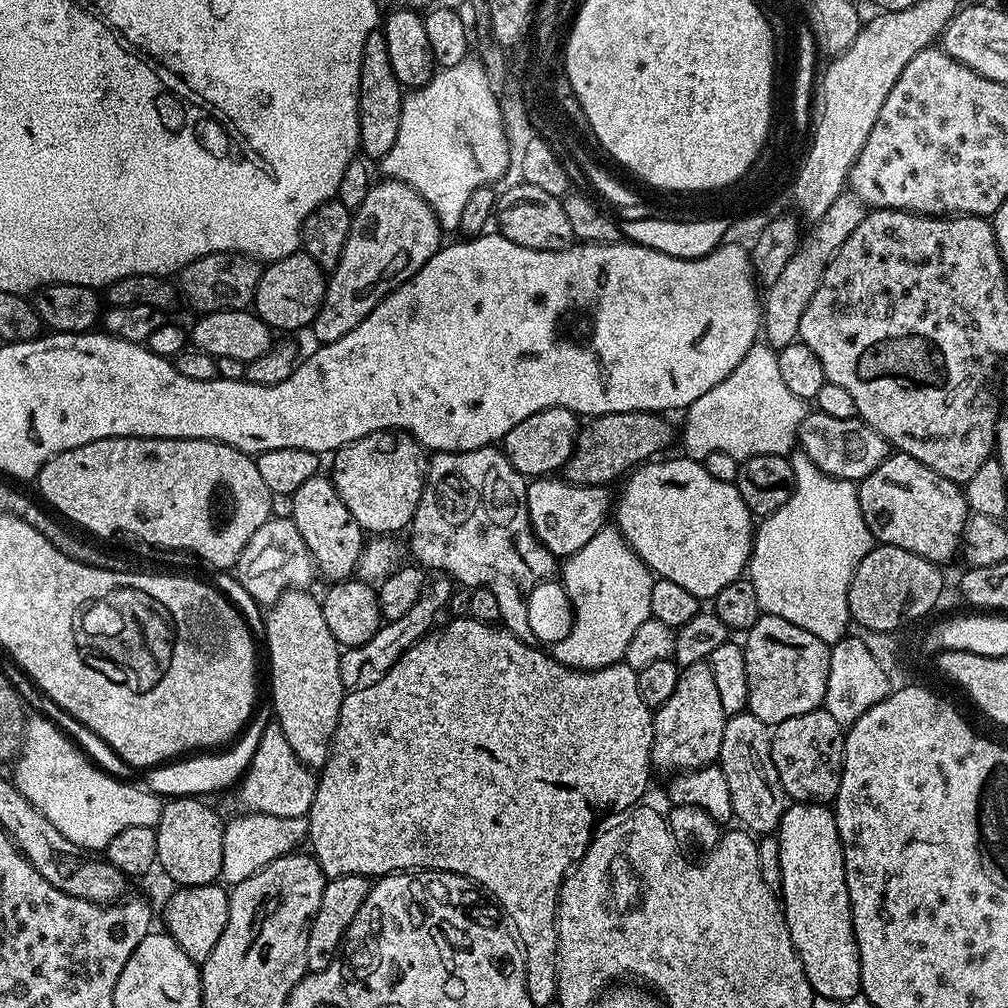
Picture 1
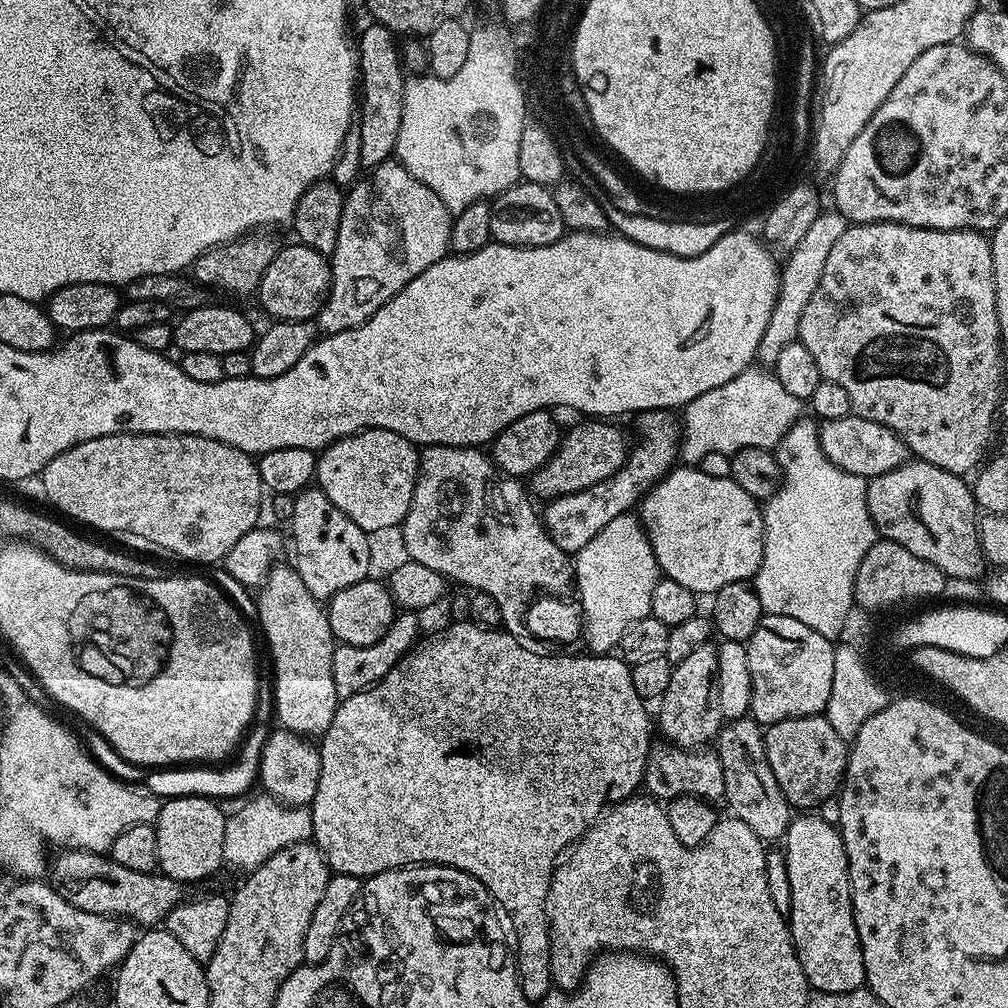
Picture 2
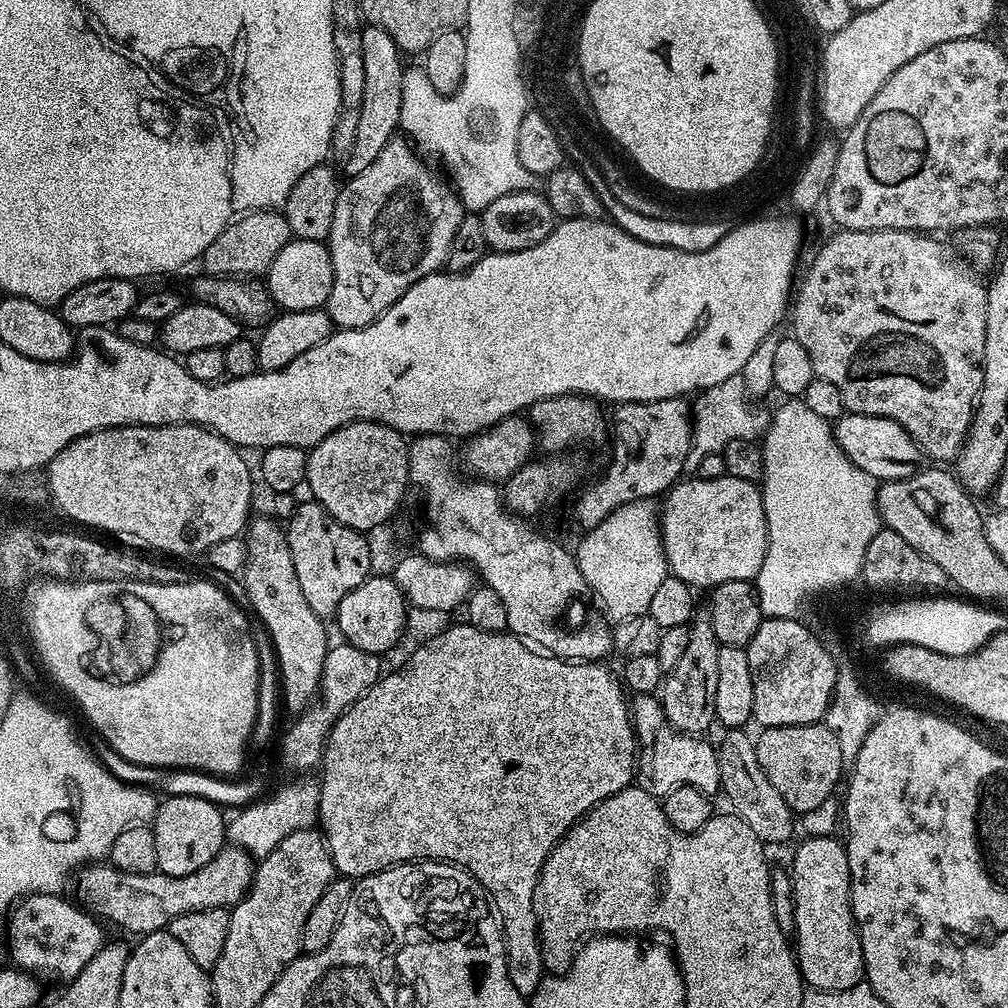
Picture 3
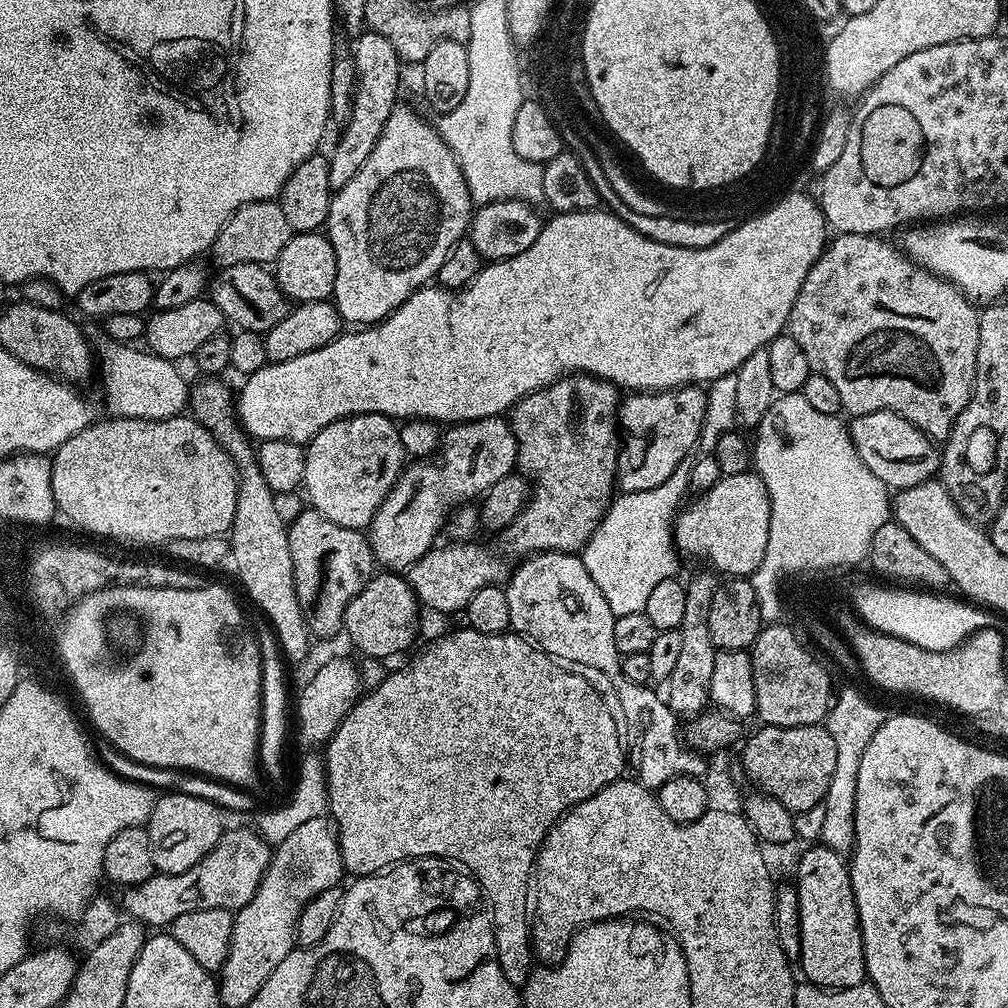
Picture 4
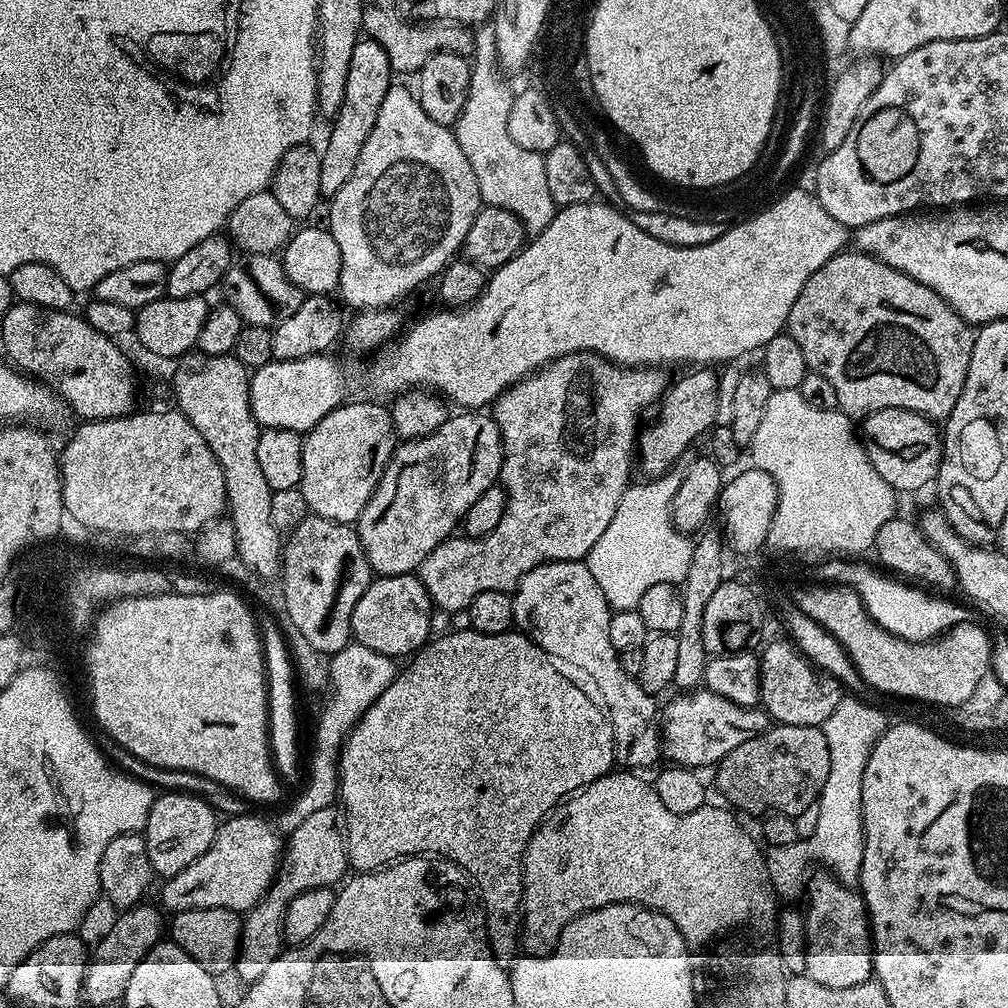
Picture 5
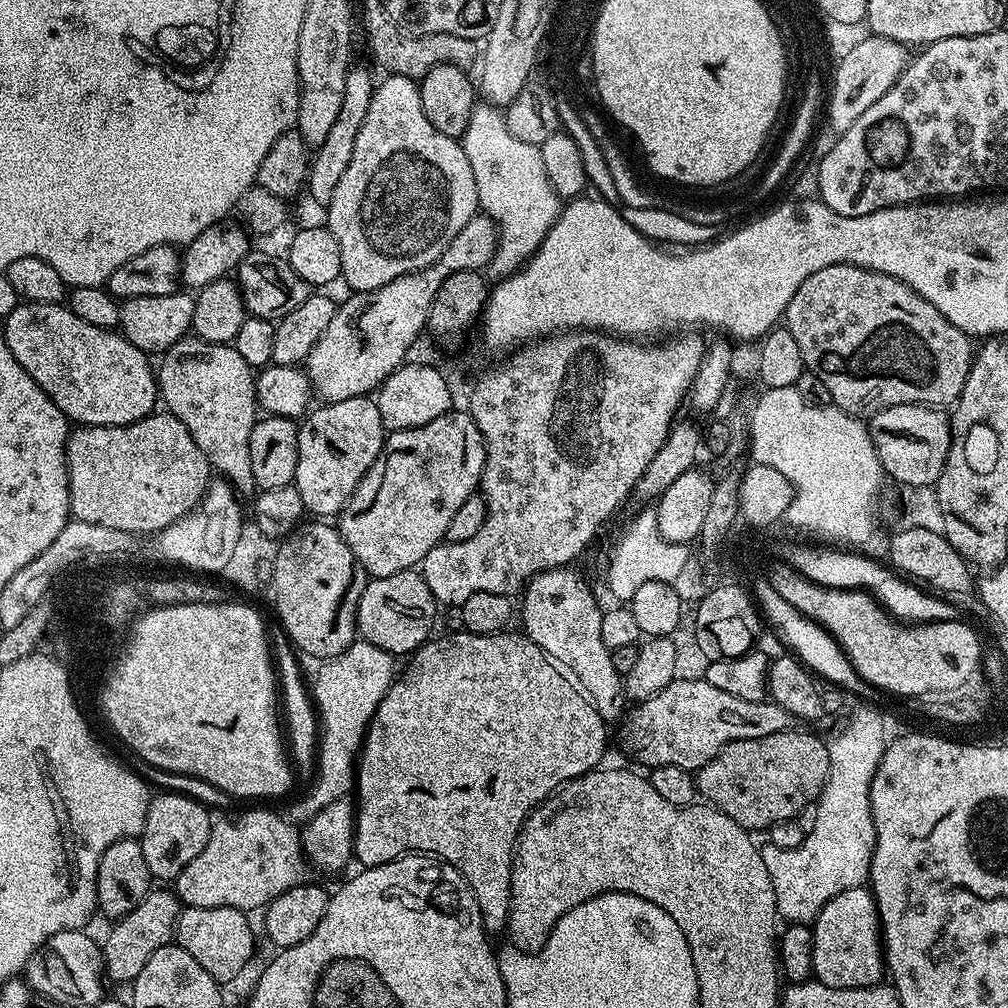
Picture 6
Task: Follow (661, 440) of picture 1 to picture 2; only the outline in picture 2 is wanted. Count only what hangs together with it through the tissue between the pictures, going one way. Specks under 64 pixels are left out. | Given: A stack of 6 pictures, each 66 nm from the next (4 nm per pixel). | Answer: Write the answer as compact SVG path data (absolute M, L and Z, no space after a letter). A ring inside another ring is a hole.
M584 418L581 421L581 424L563 433L555 454L537 472L532 473L530 492L537 501L557 500L559 496L598 486L598 482L613 476L626 462L630 440L624 437L623 430L616 425L619 423L604 418Z

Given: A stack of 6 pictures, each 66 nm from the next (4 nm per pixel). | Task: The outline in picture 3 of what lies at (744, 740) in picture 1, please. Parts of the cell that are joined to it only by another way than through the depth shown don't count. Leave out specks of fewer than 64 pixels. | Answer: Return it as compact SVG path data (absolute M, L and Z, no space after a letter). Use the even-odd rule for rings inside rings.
M727 729L718 742L717 752L720 787L726 794L733 813L742 818L750 830L765 845L782 844L788 841L794 832L795 813L786 805L778 790L774 789L770 780L758 763L756 744L753 737L748 736L745 729Z

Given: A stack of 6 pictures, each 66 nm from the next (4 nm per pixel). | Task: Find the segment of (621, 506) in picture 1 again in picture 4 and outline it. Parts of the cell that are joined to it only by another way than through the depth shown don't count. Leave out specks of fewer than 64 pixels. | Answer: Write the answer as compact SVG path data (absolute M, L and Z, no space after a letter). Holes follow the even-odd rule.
M755 471L739 472L729 476L721 475L717 484L711 484L703 493L701 500L693 504L685 503L677 511L674 521L674 535L676 547L681 553L688 556L704 555L709 560L711 567L717 573L728 578L748 578L755 572L756 567L761 564L766 554L766 542L770 534L770 514L772 503L768 497L768 491L761 476Z

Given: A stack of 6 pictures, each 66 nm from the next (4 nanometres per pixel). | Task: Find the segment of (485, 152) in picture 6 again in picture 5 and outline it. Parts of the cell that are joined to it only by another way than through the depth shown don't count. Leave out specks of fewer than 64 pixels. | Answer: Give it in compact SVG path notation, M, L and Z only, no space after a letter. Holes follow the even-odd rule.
M477 27L474 35L476 50L471 61L470 90L466 106L454 125L456 141L462 146L474 170L474 178L478 178L481 201L493 208L510 210L510 214L523 222L525 233L544 232L546 226L550 226L550 222L555 218L558 205L554 198L550 198L550 189L546 187L543 155L522 150L522 146L517 146L510 138L510 130L506 130L514 92L496 77L498 57L495 27Z

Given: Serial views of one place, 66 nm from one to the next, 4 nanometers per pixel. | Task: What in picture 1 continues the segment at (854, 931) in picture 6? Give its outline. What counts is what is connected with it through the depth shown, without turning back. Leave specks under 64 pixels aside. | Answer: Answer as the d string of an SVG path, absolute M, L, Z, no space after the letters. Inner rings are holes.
M792 802L781 816L778 829L780 837L780 865L782 878L778 885L786 926L790 930L792 945L804 967L813 993L831 1000L849 1000L861 995L860 955L854 934L850 894L846 886L844 851L836 829L836 818L831 807L820 802Z

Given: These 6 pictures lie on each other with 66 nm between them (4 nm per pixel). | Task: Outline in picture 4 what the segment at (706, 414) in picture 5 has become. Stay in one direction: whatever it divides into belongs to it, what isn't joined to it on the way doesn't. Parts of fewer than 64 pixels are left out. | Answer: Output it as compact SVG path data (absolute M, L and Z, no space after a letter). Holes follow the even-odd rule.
M700 386L682 388L666 388L663 392L645 392L628 394L621 399L616 409L618 431L620 434L620 453L616 463L616 488L620 492L637 492L638 490L654 490L654 486L662 486L684 458L692 456L700 442L700 431L703 419L706 418L707 391Z

